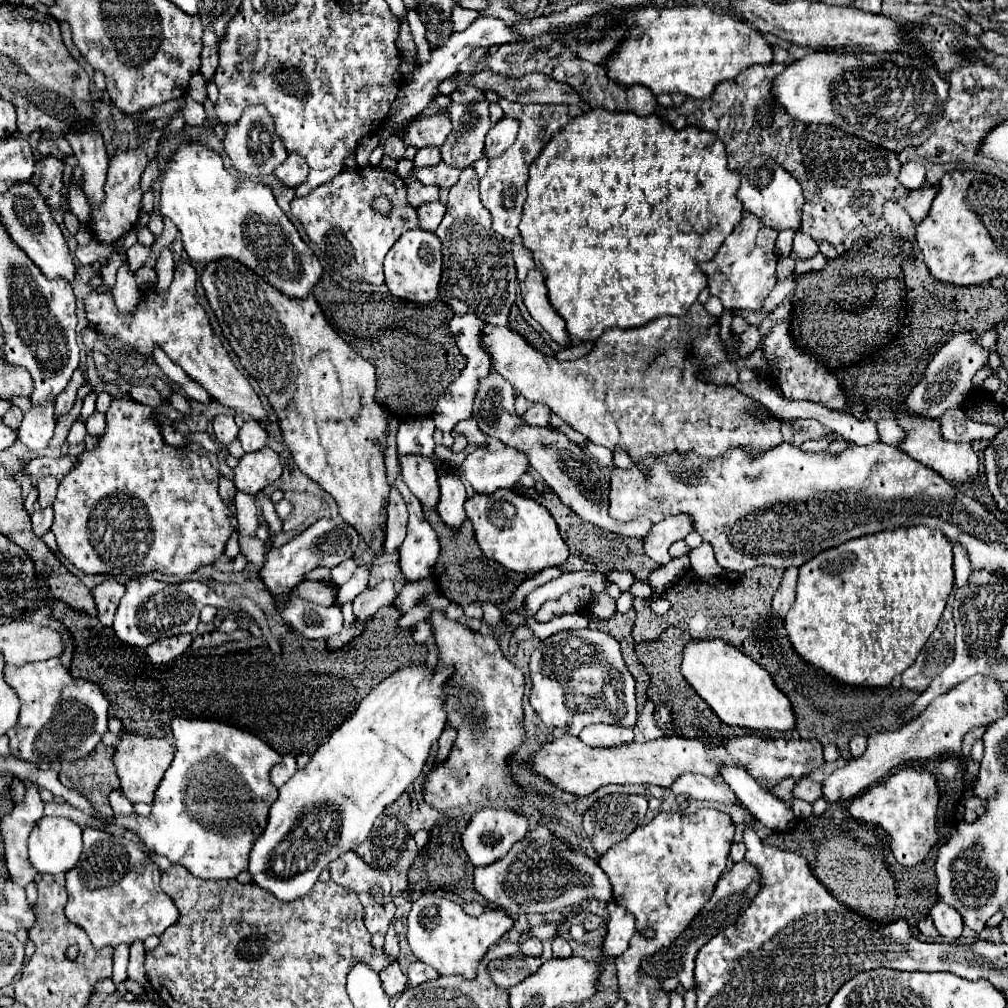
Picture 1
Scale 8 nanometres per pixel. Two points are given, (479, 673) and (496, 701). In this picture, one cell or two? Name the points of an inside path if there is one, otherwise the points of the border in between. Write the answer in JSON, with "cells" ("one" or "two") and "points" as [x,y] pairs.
{"cells":"one","points":[[485,687]]}

